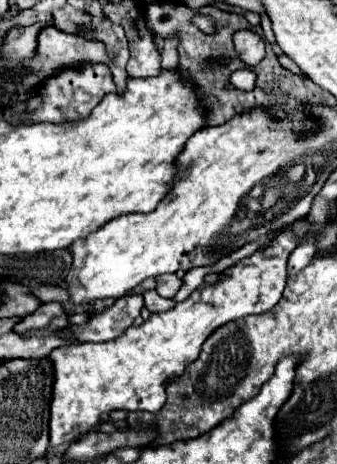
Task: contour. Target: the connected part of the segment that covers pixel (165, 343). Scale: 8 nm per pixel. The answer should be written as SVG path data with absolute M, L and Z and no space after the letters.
M296 220L294 224L286 226L278 238L270 242L268 248L258 250L250 258L240 260L236 266L224 270L224 276L216 284L202 284L198 286L184 302L178 302L172 310L162 314L152 314L142 326L130 326L118 340L102 342L102 344L76 344L66 348L56 348L50 352L48 360L52 362L54 370L54 384L52 384L52 402L50 402L50 446L70 446L82 434L90 432L100 414L112 410L146 410L158 412L166 402L166 382L174 376L180 376L190 362L194 362L200 354L200 346L204 340L222 324L230 320L240 320L252 314L262 314L270 310L280 298L286 286L286 260L290 252L300 244L302 236L308 232L308 224L304 220Z

